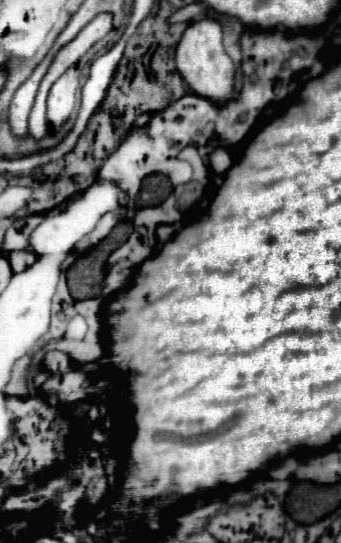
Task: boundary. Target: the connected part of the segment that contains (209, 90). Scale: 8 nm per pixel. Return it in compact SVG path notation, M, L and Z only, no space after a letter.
M205 17L201 21L191 23L187 27L187 31L183 33L179 45L177 45L175 63L177 63L179 75L183 77L183 81L187 83L191 93L201 95L203 99L209 99L211 103L217 103L217 105L233 99L235 65L233 65L231 57L225 53L223 29L221 29L219 21L215 21L211 17Z

